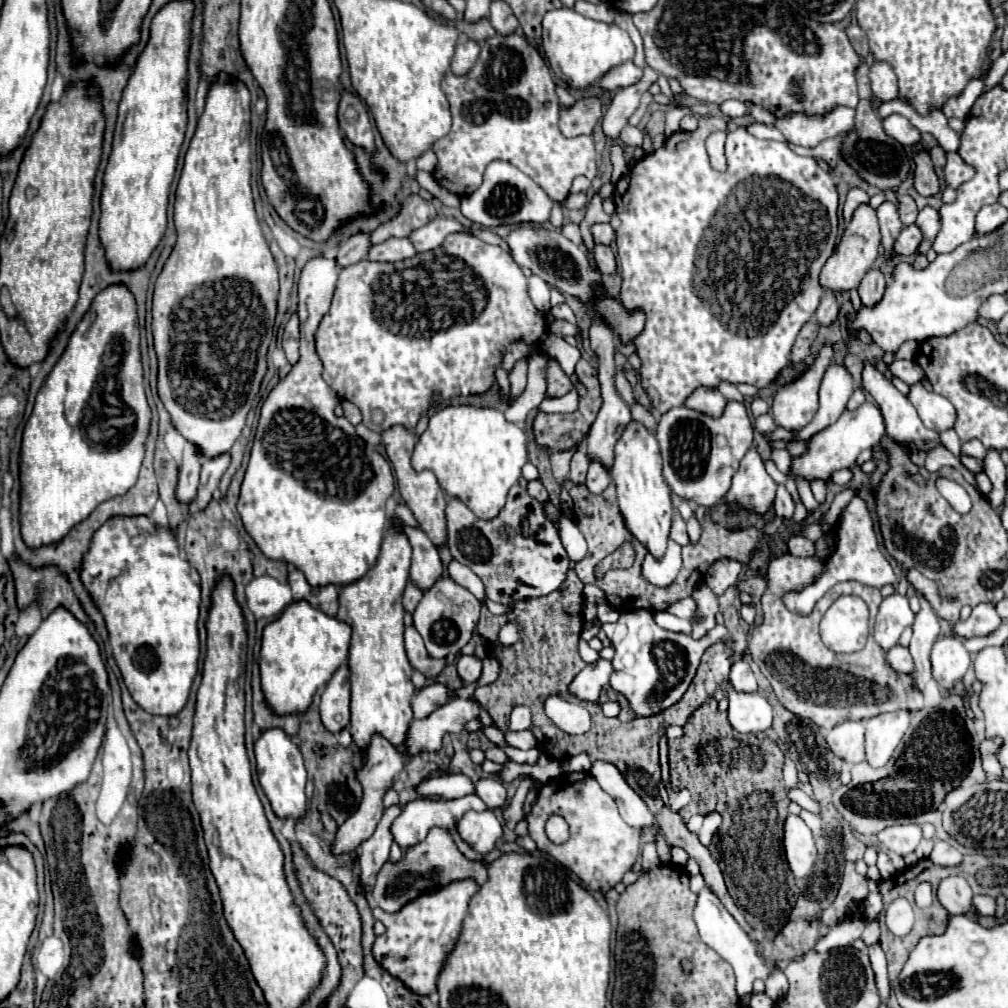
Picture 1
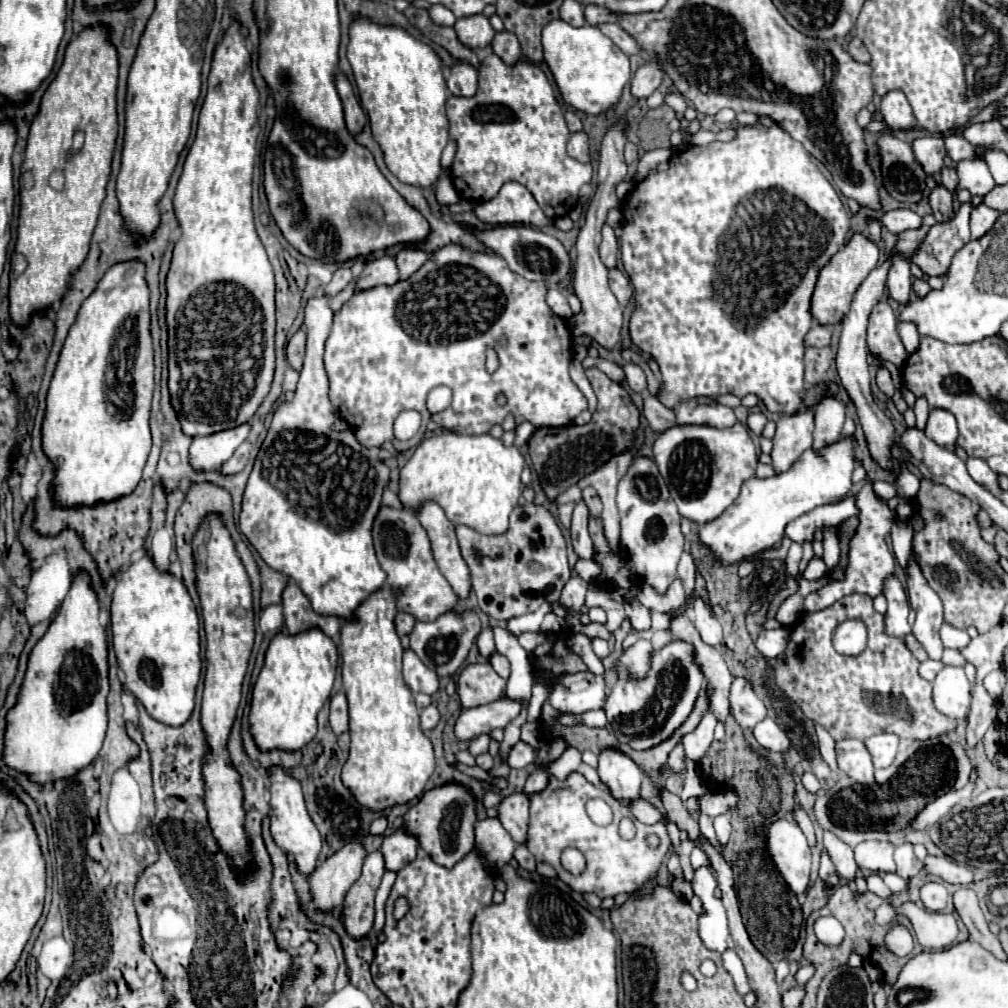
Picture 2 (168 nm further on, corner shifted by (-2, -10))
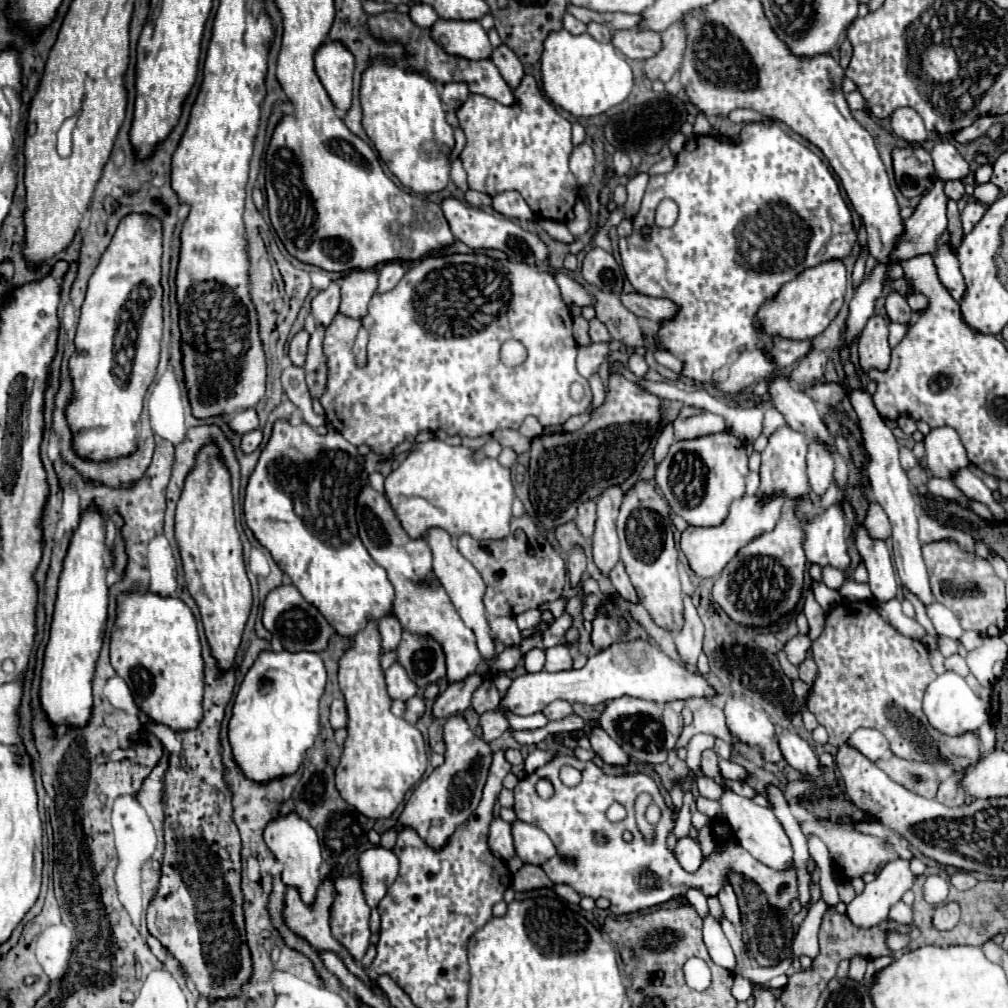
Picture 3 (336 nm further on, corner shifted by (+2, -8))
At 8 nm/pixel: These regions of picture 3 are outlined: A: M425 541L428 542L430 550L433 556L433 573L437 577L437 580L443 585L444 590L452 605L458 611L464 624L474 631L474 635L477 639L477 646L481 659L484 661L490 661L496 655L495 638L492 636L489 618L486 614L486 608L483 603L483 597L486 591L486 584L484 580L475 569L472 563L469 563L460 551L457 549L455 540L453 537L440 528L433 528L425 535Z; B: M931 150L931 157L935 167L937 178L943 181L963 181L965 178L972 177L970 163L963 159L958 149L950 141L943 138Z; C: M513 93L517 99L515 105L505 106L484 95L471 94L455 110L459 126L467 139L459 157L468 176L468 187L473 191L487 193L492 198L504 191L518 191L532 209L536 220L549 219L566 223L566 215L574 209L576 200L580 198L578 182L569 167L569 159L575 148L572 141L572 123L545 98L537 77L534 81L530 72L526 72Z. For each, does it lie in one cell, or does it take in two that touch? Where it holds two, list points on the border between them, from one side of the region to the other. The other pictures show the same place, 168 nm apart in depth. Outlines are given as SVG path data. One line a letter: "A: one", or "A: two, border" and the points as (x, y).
A: one
B: one
C: one

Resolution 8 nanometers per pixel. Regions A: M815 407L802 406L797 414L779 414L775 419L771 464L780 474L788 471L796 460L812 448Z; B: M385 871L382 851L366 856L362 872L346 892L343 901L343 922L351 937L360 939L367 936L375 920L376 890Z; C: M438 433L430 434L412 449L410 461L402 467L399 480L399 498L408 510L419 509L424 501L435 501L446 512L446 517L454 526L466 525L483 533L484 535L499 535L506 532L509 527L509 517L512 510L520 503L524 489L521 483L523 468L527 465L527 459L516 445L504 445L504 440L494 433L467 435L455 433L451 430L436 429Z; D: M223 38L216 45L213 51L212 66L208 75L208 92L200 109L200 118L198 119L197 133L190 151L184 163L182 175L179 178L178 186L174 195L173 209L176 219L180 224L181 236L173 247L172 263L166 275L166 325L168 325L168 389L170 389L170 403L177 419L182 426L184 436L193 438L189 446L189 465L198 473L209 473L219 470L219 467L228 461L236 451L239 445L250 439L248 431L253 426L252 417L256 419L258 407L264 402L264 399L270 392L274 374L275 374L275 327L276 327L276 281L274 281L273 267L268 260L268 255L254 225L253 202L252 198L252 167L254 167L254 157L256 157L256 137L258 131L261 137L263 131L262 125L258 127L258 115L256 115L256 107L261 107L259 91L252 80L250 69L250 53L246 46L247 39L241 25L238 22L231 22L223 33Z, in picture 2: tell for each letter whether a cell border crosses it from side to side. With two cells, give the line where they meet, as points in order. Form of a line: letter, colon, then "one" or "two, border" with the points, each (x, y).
A: one
B: one
C: one
D: two, border (251, 423), (240, 424), (232, 428), (193, 438)

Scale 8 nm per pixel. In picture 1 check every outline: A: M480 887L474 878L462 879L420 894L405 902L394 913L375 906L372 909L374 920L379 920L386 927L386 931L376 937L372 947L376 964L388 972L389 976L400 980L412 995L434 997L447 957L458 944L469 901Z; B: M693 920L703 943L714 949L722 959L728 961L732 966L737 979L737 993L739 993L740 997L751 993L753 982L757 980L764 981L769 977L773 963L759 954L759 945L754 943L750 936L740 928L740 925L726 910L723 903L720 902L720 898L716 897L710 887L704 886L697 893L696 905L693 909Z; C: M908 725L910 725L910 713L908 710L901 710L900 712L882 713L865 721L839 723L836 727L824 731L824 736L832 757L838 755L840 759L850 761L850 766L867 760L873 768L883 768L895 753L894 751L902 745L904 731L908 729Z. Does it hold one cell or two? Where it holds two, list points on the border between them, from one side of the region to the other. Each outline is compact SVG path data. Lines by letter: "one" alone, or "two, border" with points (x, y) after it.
A: one
B: one
C: two, border (864, 721), (864, 753), (866, 759)

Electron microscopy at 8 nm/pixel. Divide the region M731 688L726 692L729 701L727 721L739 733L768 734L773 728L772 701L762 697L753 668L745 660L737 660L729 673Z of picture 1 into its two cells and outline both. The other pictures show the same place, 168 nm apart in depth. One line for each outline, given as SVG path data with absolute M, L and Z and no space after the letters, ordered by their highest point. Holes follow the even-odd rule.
M745 660L733 662L729 673L729 683L731 688L739 693L753 694L761 691L761 688L758 688L758 684L761 685L760 681Z
M733 688L726 692L729 701L727 721L739 733L768 734L773 728L772 701L766 701L762 692L739 693Z

